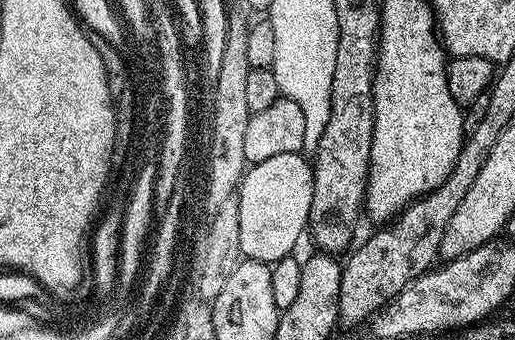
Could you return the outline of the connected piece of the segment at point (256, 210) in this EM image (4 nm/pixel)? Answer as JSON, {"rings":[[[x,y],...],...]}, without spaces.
{"rings":[[[302,152],[273,155],[273,159],[265,159],[261,163],[251,165],[244,172],[237,190],[237,204],[241,227],[241,254],[246,260],[274,263],[296,252],[295,244],[308,228],[309,207],[313,203],[312,162],[308,158],[306,161],[303,156]]]}

